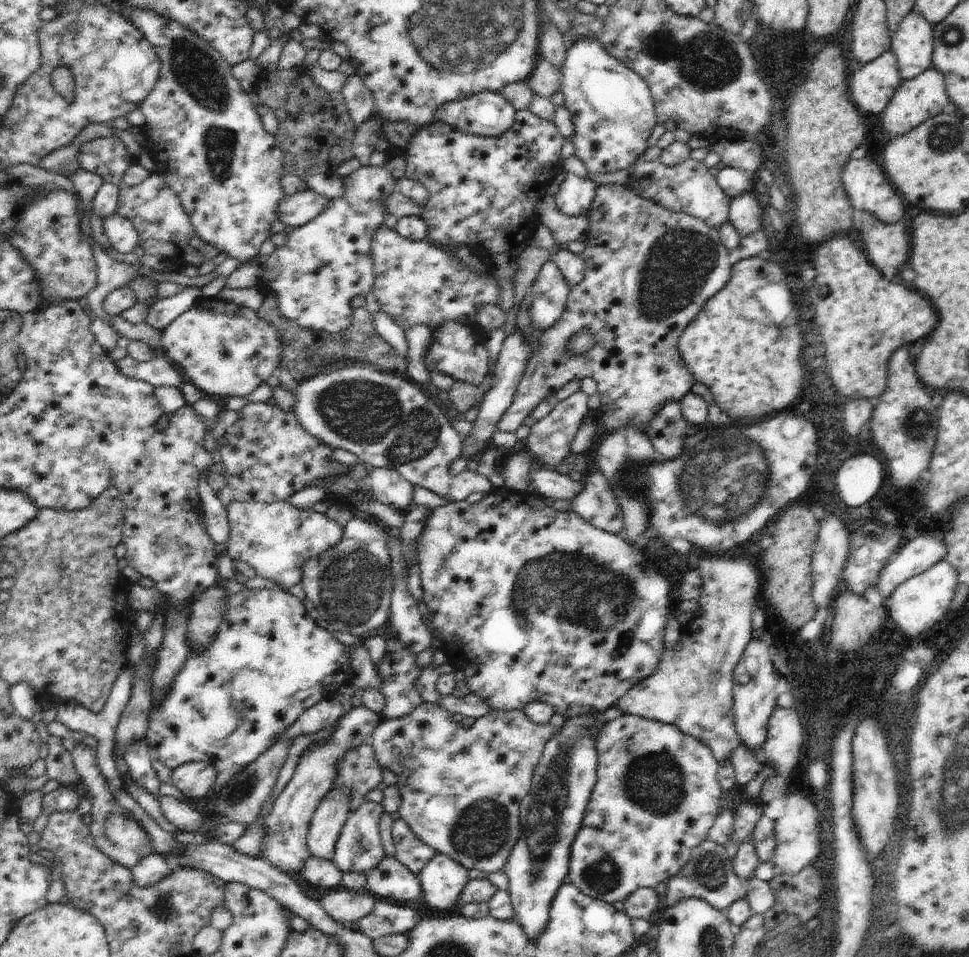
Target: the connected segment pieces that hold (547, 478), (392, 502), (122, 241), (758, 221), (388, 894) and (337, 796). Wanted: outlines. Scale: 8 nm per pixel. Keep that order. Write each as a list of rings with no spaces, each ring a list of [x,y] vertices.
[[[535,470],[533,474],[529,474],[529,482],[537,488],[537,496],[553,498],[553,500],[559,500],[559,498],[571,500],[583,488],[581,480],[573,482],[567,476],[551,470]]]
[[[375,468],[369,472],[369,484],[371,484],[371,496],[387,504],[389,508],[403,508],[411,502],[413,498],[413,486],[403,480],[397,472],[387,470],[387,468]]]
[[[113,214],[105,220],[107,236],[111,238],[111,244],[117,252],[135,252],[141,246],[141,234],[135,228],[135,222],[129,218],[123,218],[121,214]]]
[[[745,192],[729,202],[729,222],[741,238],[765,228],[765,212],[759,210],[753,192]]]
[[[383,858],[373,870],[367,870],[365,872],[365,890],[381,900],[381,898],[389,898],[389,900],[395,900],[395,902],[415,902],[419,896],[421,896],[421,886],[419,886],[419,878],[409,872],[399,860],[395,858]]]
[[[349,788],[329,790],[327,796],[315,808],[307,834],[307,848],[311,858],[321,858],[331,862],[335,842],[341,836],[341,828],[345,826],[351,814],[349,796],[351,796]]]

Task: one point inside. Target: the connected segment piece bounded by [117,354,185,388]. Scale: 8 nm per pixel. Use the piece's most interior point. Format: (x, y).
(160, 372)

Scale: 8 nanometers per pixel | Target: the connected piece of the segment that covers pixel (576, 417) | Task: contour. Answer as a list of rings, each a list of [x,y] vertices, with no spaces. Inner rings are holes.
[[[575,392],[575,394],[571,394],[569,398],[565,398],[565,400],[561,400],[555,408],[553,408],[553,412],[549,412],[549,416],[545,416],[543,420],[539,420],[539,422],[531,422],[529,424],[529,436],[525,438],[527,442],[527,452],[535,458],[535,460],[539,460],[541,464],[547,464],[547,466],[557,466],[557,464],[563,464],[563,460],[565,460],[565,456],[569,454],[569,446],[571,446],[571,442],[573,442],[573,438],[575,438],[575,434],[577,434],[577,430],[579,430],[579,424],[581,424],[581,420],[583,420],[583,416],[587,414],[587,410],[589,410],[589,406],[587,406],[587,402],[589,402],[589,396],[585,394],[585,392]]]

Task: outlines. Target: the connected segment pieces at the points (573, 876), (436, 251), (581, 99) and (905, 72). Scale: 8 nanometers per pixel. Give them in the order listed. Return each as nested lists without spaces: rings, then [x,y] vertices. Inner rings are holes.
[[[623,714],[619,716],[617,720],[611,720],[603,726],[603,730],[595,736],[595,748],[597,748],[597,782],[593,786],[593,792],[591,792],[591,798],[589,798],[589,804],[587,804],[587,812],[585,812],[585,818],[581,822],[581,828],[571,844],[571,854],[569,854],[569,872],[567,872],[567,882],[569,884],[575,884],[585,896],[593,898],[593,900],[603,900],[607,904],[613,904],[613,902],[625,902],[625,898],[629,894],[633,894],[637,888],[657,888],[659,884],[669,884],[671,878],[677,876],[677,872],[689,862],[691,858],[691,852],[705,842],[707,838],[707,830],[711,828],[715,816],[719,814],[721,806],[721,796],[723,796],[723,790],[721,790],[721,784],[717,780],[717,774],[719,774],[719,762],[713,758],[711,754],[711,748],[707,748],[703,742],[695,740],[693,736],[687,736],[683,734],[679,728],[671,726],[671,724],[665,724],[665,722],[655,722],[655,720],[645,720],[641,716],[631,716],[631,714]]]
[[[385,224],[381,228],[377,228],[373,240],[371,240],[371,254],[373,254],[373,276],[375,276],[375,284],[373,284],[373,296],[379,302],[379,312],[389,314],[389,318],[399,324],[403,330],[409,330],[413,326],[427,326],[431,332],[435,332],[437,328],[441,328],[441,324],[445,322],[479,322],[481,314],[477,312],[481,308],[481,304],[493,304],[499,306],[499,296],[501,296],[501,288],[497,284],[497,278],[491,274],[483,274],[475,276],[475,272],[471,272],[467,266],[461,264],[461,260],[455,256],[453,250],[447,248],[437,248],[433,244],[429,244],[427,240],[423,242],[415,242],[409,238],[403,238],[399,232],[385,228]]]
[[[587,36],[567,48],[565,62],[559,70],[563,76],[559,84],[559,92],[565,96],[563,108],[569,110],[571,122],[575,124],[575,134],[571,136],[573,156],[585,164],[589,176],[631,168],[647,150],[647,138],[657,124],[653,98],[645,80],[605,54],[597,38]]]
[[[909,12],[891,34],[891,52],[897,58],[903,82],[913,80],[931,66],[933,26],[917,12]]]

